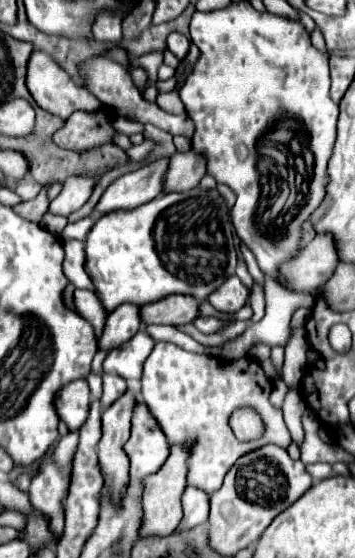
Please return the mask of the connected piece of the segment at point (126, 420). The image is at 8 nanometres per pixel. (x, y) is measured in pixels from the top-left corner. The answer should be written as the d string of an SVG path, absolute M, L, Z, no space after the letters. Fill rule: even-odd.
M125 392L113 406L103 412L103 438L99 442L99 464L103 478L111 490L113 502L119 502L125 484L129 482L129 460L123 444L131 436L131 416L137 406L137 396Z

